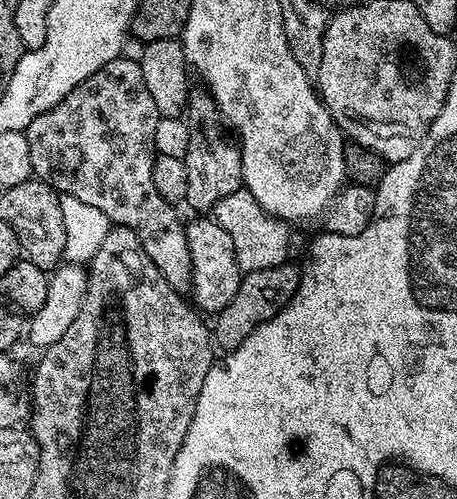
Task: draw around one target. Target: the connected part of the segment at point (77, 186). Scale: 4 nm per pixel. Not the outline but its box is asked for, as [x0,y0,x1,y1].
[24,58,193,294]

